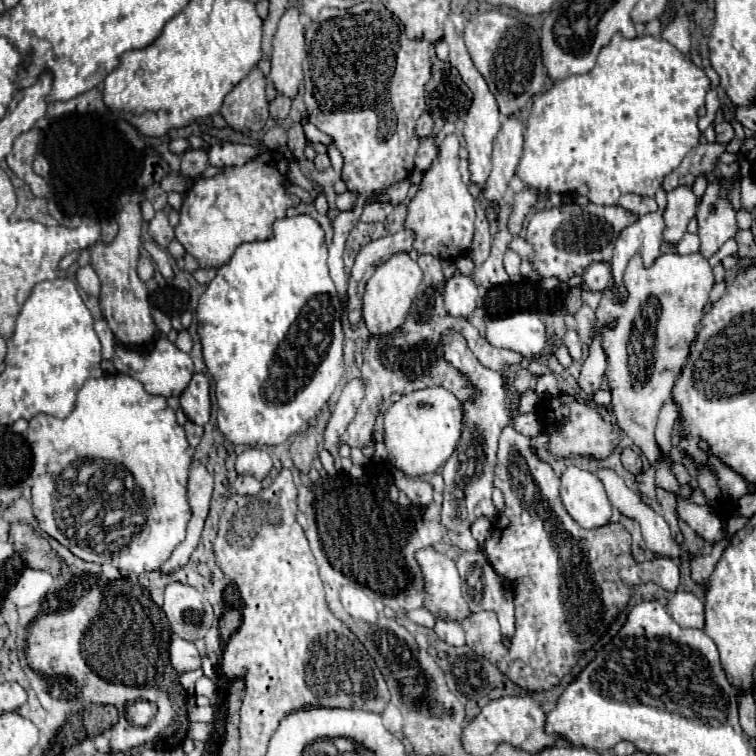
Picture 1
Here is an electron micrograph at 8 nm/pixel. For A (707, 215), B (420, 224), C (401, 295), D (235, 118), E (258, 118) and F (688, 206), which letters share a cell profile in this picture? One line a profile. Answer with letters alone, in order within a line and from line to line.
A
B
C
D E
F

